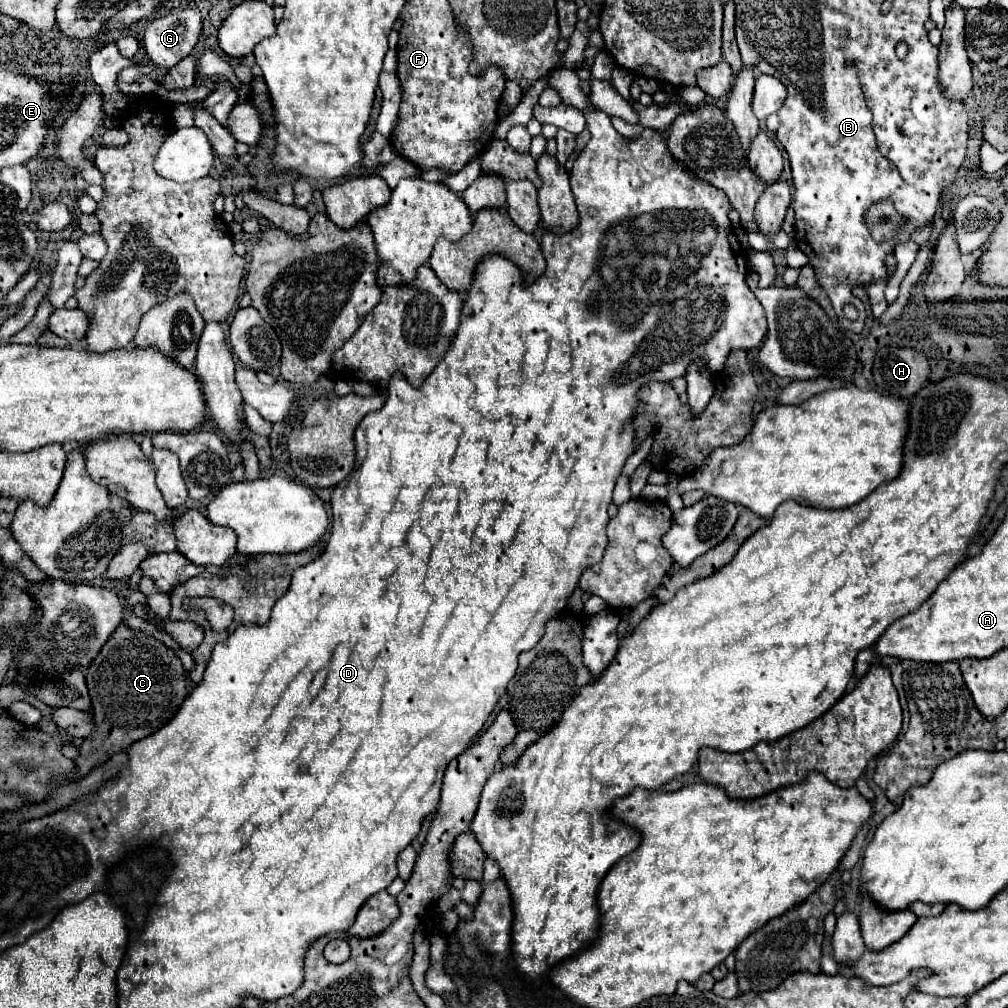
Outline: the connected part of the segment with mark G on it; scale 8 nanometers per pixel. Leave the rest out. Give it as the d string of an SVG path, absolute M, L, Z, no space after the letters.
M184 8L184 10L174 10L168 16L156 18L148 24L146 32L144 32L144 48L148 58L162 70L170 70L172 66L176 66L182 58L186 58L202 32L202 14L198 8Z

